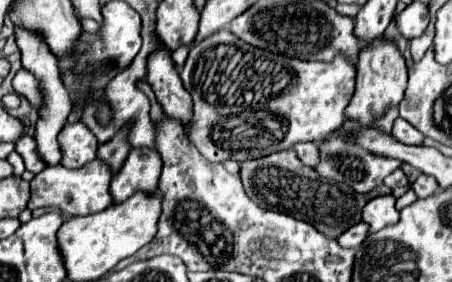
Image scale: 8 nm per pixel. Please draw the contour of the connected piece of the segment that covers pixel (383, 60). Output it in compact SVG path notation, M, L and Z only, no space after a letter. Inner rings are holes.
M376 40L364 46L360 50L360 58L356 66L356 92L346 108L346 120L356 120L364 126L374 124L380 116L384 116L386 108L398 106L402 102L406 80L408 80L408 68L396 44L386 40Z

